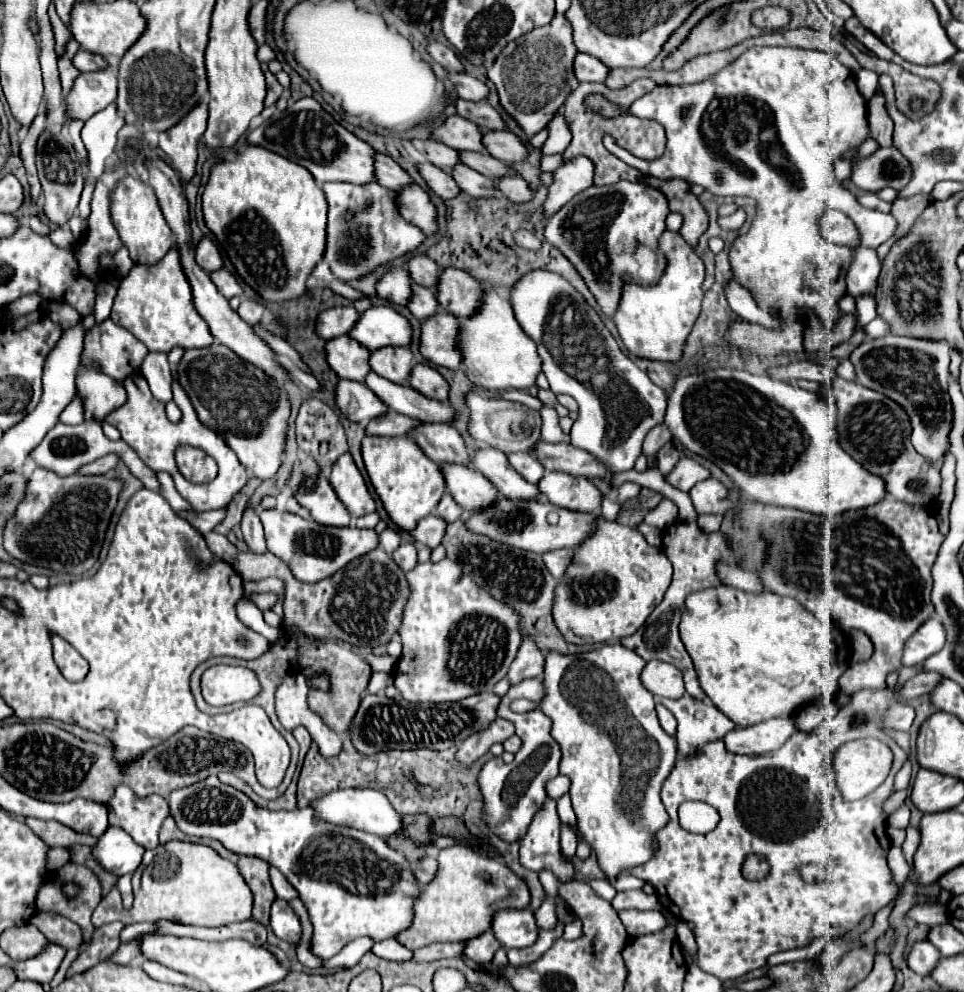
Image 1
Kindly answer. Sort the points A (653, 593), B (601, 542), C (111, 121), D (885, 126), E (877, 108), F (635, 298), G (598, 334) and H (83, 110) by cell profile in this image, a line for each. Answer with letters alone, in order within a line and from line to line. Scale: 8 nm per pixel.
A B
C
D E
F
G
H

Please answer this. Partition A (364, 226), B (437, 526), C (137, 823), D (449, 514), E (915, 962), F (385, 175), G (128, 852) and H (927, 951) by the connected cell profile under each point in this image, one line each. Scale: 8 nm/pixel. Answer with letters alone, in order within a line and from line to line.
A
B
C
D
E H
F
G

